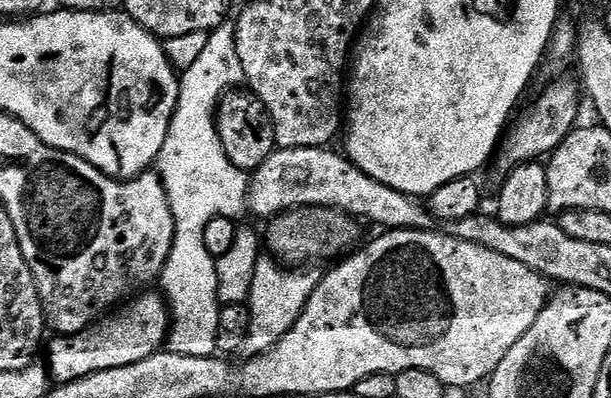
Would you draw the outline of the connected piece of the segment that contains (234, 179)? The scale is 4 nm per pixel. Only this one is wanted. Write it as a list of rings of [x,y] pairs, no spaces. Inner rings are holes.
[[[226,20],[203,42],[204,47],[197,52],[188,71],[179,75],[178,104],[158,159],[158,173],[170,200],[170,212],[174,212],[174,244],[159,276],[158,286],[161,286],[159,289],[170,311],[167,349],[182,356],[210,358],[216,354],[222,303],[218,296],[216,259],[206,252],[204,233],[210,220],[236,220],[240,213],[248,210],[250,178],[245,171],[230,164],[230,156],[226,156],[226,148],[222,148],[216,131],[216,108],[221,98],[244,82],[235,25]]]

